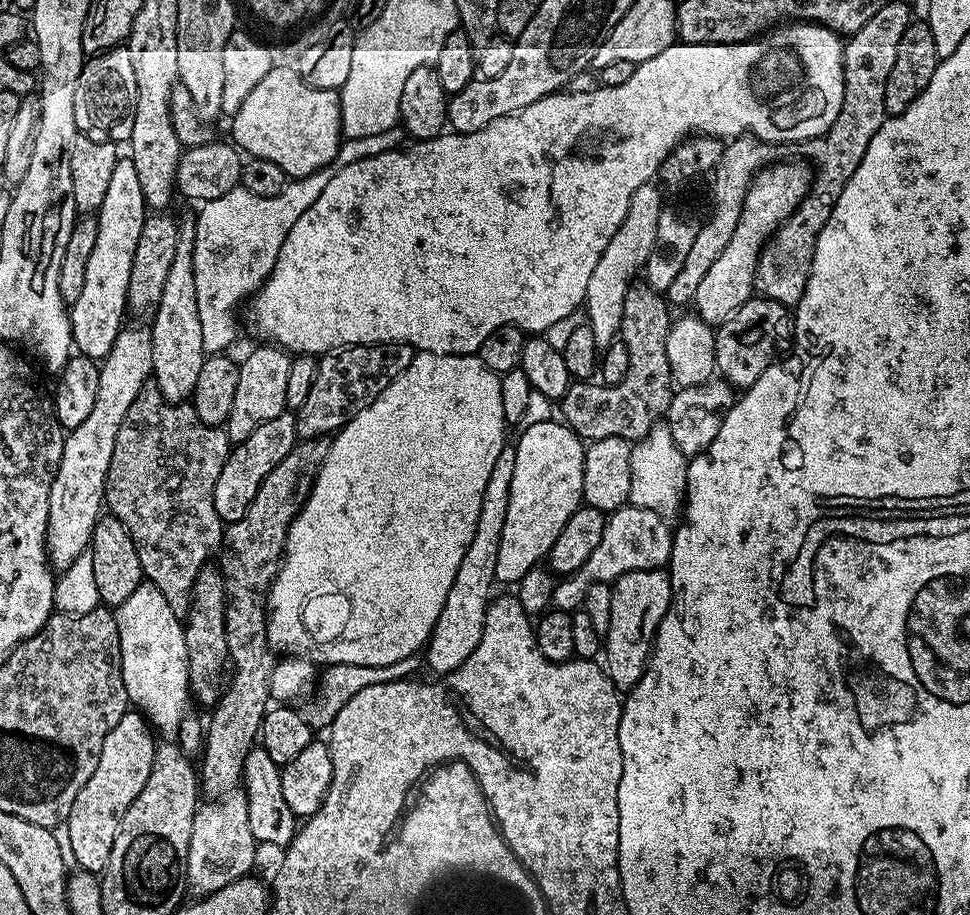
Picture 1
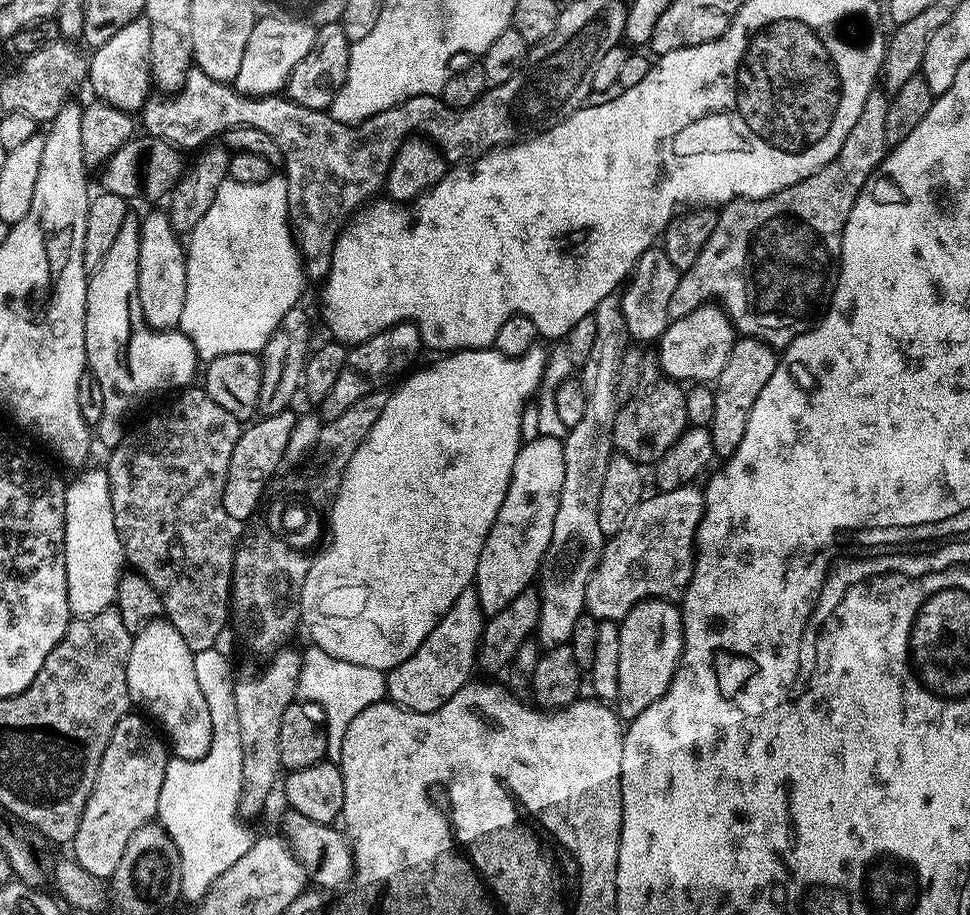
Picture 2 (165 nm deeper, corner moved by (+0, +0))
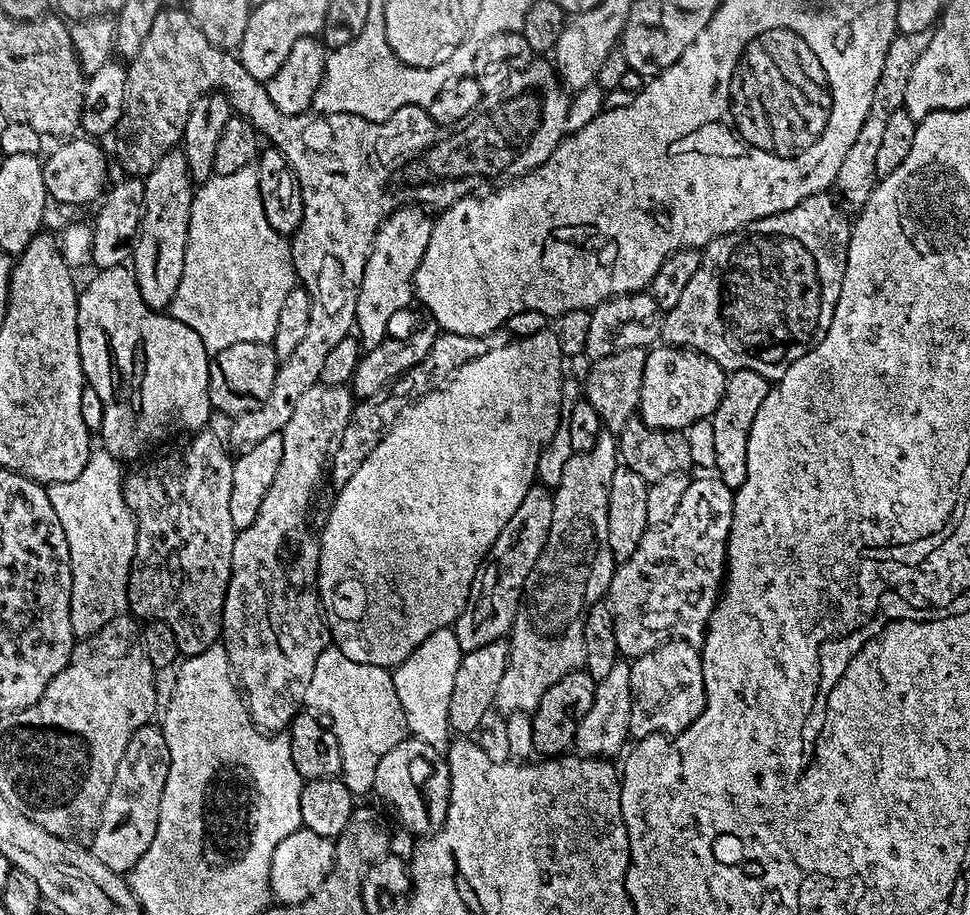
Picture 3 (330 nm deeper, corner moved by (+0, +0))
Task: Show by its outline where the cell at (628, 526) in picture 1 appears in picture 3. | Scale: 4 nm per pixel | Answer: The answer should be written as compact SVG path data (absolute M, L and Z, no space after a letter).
M715 474L693 475L690 486L686 486L682 499L678 501L678 510L674 510L674 514L662 522L645 524L634 546L613 559L610 582L606 582L602 599L608 605L616 646L621 653L631 654L645 648L664 632L700 632L704 607L708 605L716 586L724 535L732 522L732 494L733 489L723 484Z

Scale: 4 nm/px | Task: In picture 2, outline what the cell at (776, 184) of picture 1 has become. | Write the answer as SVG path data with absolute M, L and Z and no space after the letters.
M706 302L702 307L690 310L690 314L671 321L663 334L661 334L658 339L660 371L673 382L683 382L688 386L711 385L722 374L722 366L726 366L726 358L730 358L730 350L737 339L738 334L733 328L731 320L724 313L724 309L715 303Z

